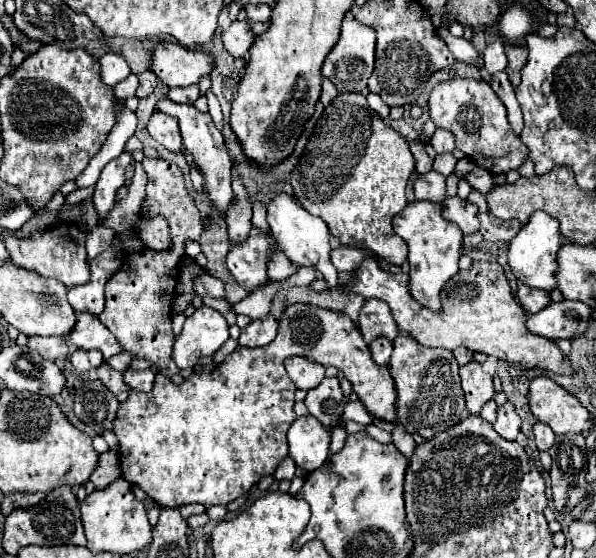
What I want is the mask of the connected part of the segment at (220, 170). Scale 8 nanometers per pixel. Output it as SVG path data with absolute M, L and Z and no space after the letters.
M160 99L156 103L156 111L164 111L166 115L178 119L180 123L180 129L182 129L182 141L184 141L184 151L192 155L194 163L202 169L202 175L204 175L204 187L210 195L210 199L214 201L214 207L224 215L226 207L230 205L232 201L232 187L230 187L230 169L232 169L232 163L230 163L230 157L228 157L228 151L224 147L224 139L222 139L222 133L216 129L212 117L208 113L202 113L198 111L194 105L182 105L182 103L174 103L170 99Z

